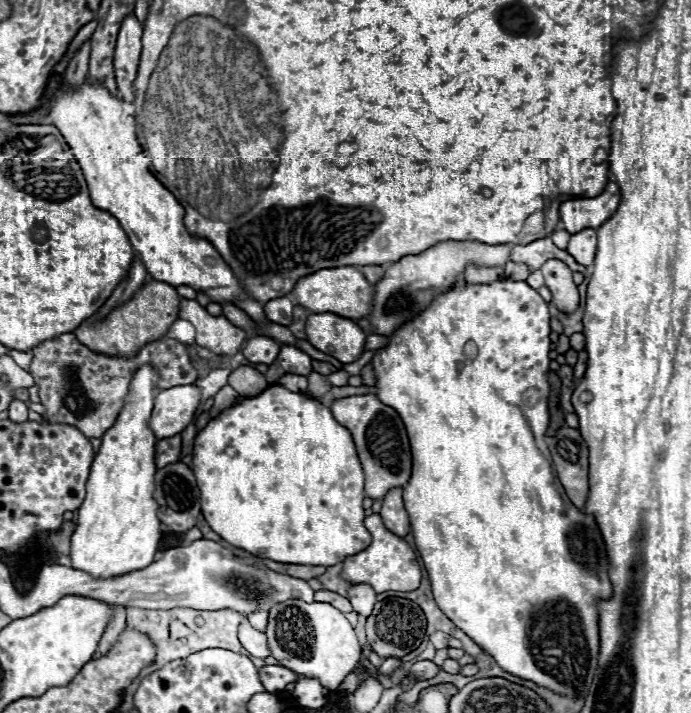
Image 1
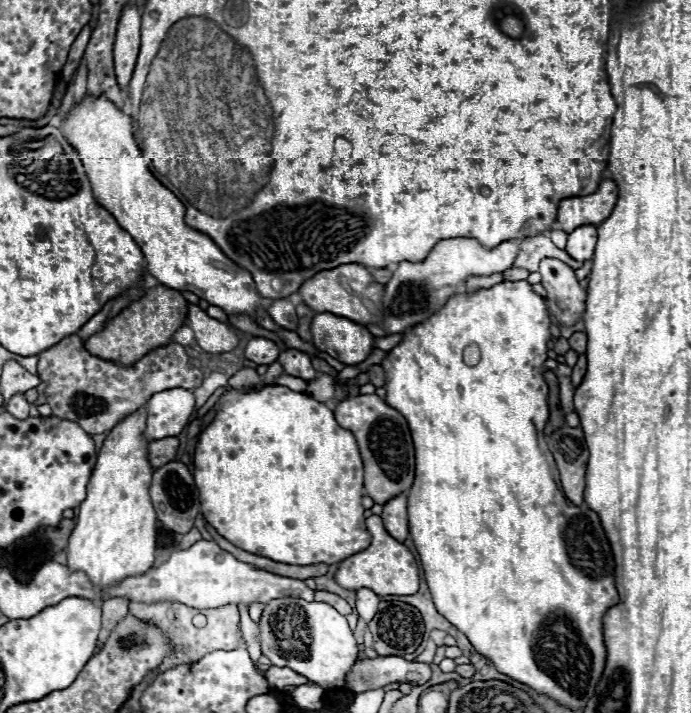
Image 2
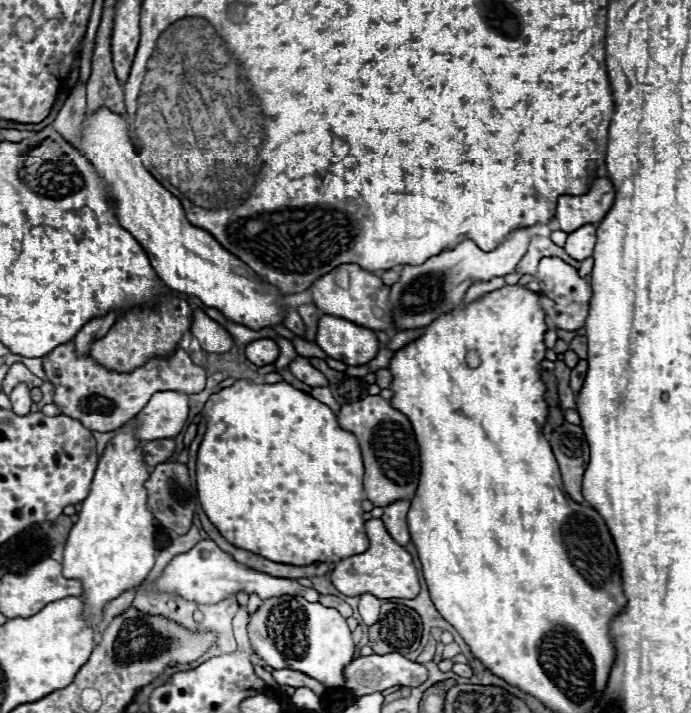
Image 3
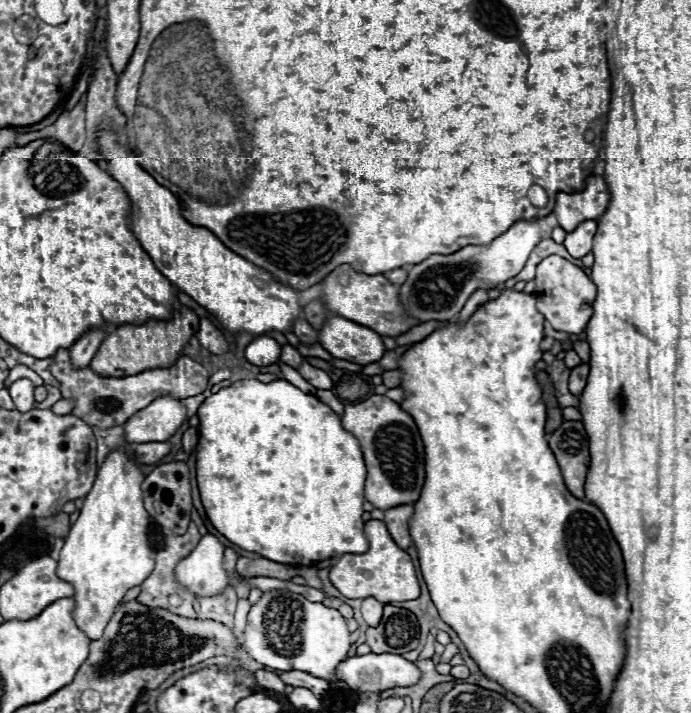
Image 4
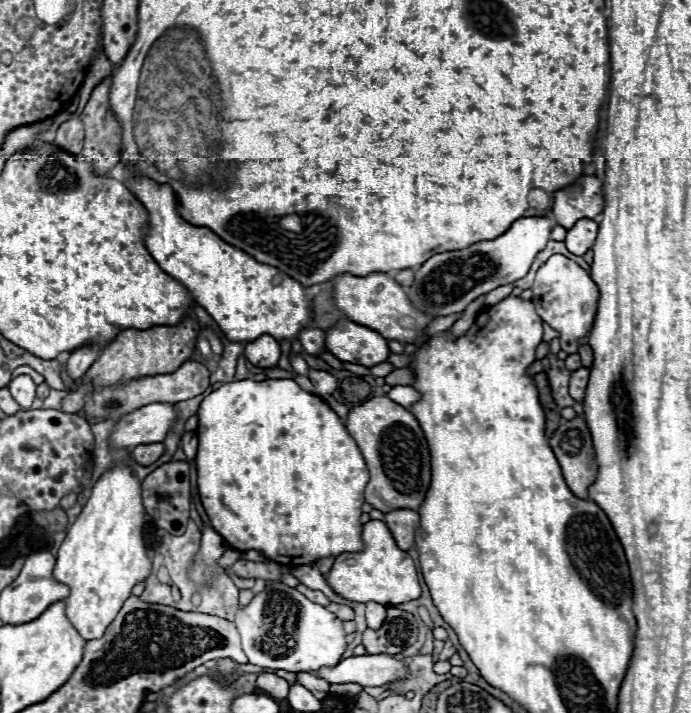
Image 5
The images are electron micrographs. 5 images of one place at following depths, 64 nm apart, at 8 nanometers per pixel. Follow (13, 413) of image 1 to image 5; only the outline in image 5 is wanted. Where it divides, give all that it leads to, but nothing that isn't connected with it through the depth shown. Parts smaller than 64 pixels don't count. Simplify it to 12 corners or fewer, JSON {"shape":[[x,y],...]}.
{"shape":[[16,376],[8,390],[22,410],[30,410],[36,384],[30,376]]}

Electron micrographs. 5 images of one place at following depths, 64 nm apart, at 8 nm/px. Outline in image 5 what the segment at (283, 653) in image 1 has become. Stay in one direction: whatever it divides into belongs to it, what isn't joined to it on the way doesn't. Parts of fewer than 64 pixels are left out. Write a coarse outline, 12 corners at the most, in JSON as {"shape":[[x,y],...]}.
{"shape":[[274,582],[236,612],[250,664],[336,666],[342,620]]}

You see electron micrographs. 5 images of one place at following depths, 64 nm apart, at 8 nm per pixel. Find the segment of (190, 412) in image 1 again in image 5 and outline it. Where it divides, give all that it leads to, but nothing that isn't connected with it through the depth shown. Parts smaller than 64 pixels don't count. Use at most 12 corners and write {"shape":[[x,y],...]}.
{"shape":[[142,406],[116,422],[110,442],[130,448],[164,442],[178,410]]}

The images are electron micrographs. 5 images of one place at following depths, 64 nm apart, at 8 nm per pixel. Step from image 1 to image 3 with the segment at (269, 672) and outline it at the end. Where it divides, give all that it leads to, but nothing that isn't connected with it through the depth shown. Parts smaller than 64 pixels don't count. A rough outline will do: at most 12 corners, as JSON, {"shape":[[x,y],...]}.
{"shape":[[290,668],[274,670],[272,678],[278,686],[306,686],[324,692],[324,686],[306,674]]}

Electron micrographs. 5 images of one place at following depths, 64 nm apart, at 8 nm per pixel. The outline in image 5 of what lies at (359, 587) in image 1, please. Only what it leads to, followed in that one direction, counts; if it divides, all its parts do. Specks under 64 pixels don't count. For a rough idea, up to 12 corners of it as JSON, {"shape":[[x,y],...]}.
{"shape":[[366,602],[368,628],[378,630],[386,618],[386,606]]}

